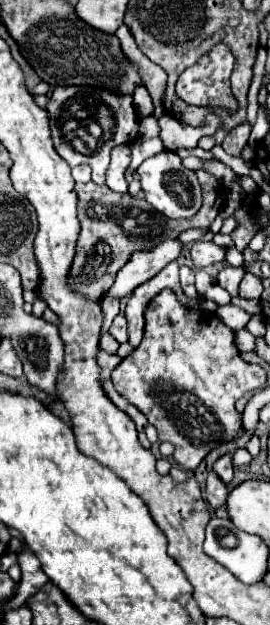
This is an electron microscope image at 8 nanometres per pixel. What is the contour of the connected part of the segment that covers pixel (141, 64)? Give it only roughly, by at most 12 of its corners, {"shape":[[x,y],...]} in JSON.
{"shape":[[125,24],[117,30],[121,50],[139,70],[159,119],[167,74],[141,54]]}

